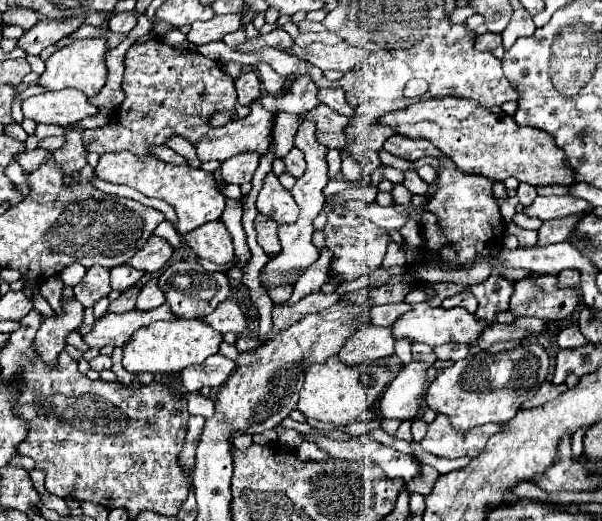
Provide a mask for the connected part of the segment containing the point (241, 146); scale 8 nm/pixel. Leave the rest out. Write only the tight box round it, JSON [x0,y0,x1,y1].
[195,103,275,163]

